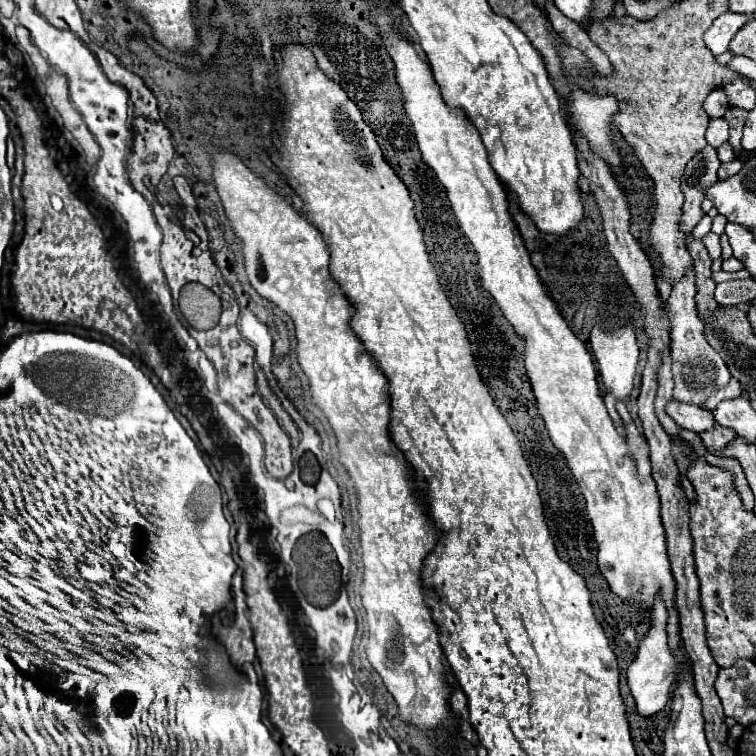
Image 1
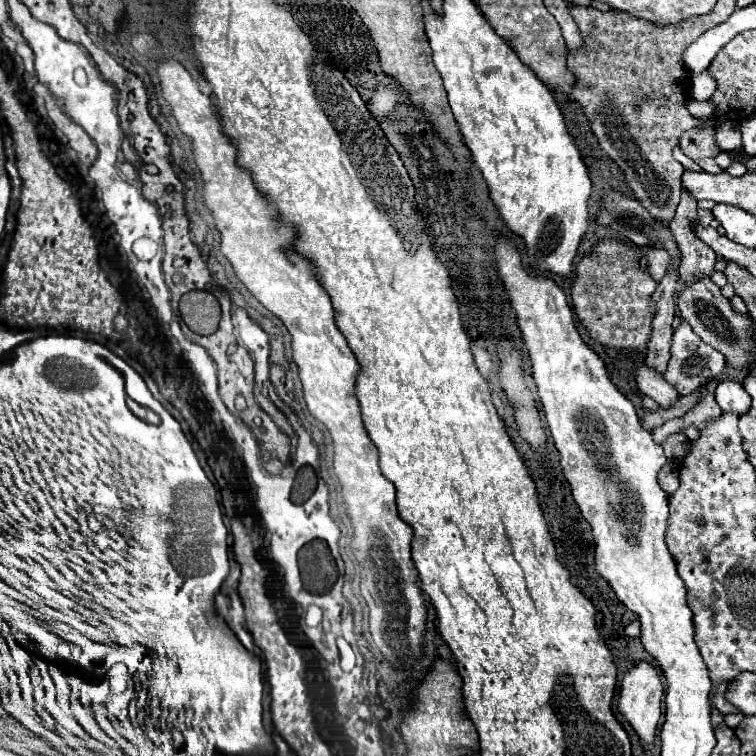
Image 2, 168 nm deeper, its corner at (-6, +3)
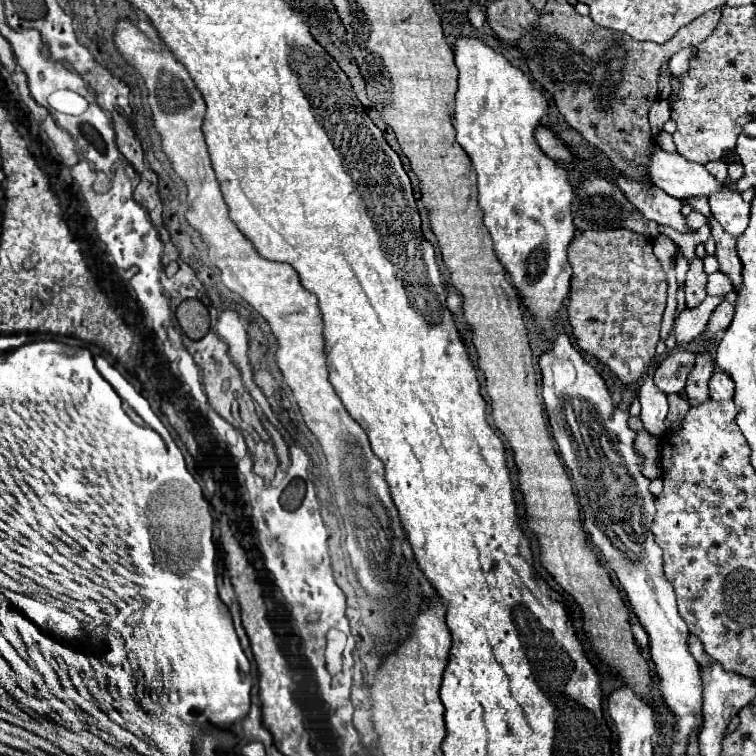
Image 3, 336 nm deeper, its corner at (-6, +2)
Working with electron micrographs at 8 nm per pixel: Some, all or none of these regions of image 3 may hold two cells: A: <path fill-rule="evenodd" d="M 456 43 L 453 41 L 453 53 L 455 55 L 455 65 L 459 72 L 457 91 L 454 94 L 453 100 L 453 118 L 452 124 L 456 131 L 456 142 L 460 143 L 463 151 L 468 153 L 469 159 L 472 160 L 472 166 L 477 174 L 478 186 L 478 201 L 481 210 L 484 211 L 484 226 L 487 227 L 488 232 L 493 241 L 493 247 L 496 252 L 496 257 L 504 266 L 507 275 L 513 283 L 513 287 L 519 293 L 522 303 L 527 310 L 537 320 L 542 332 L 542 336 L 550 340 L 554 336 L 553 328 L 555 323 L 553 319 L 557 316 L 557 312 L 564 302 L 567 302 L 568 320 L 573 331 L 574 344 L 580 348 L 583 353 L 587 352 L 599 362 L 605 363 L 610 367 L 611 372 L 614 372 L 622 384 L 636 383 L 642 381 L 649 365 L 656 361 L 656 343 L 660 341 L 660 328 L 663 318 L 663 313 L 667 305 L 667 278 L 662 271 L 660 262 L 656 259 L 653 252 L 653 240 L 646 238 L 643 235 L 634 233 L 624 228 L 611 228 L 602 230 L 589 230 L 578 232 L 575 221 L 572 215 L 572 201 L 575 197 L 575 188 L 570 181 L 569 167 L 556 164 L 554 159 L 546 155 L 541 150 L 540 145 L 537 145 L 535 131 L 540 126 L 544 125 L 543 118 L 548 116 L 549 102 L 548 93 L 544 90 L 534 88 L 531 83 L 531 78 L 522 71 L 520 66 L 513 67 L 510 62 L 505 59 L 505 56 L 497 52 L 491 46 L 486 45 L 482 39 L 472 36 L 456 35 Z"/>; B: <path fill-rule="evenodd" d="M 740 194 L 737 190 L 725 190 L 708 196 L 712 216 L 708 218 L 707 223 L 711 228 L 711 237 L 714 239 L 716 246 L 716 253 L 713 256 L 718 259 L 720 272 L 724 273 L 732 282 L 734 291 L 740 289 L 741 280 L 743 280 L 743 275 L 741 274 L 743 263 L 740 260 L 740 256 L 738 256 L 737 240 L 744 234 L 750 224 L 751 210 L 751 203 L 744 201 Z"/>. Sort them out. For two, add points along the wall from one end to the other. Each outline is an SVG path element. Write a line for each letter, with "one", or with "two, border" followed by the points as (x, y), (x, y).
A: two, border (578, 232), (567, 246), (567, 261), (572, 271), (567, 301)
B: two, border (712, 215), (723, 228), (736, 240)

